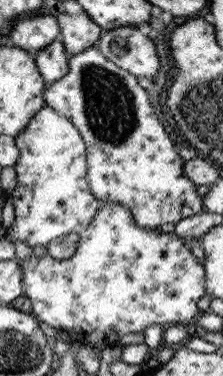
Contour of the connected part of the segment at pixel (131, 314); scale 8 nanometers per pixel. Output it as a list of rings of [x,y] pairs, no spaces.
[[[105,201],[104,203],[100,203],[100,207],[95,211],[91,222],[88,222],[87,226],[77,235],[78,246],[75,250],[75,255],[68,260],[56,260],[48,255],[36,258],[32,255],[27,260],[19,261],[23,294],[27,296],[27,300],[32,304],[33,316],[39,322],[43,322],[47,326],[51,326],[51,328],[57,330],[64,330],[70,337],[78,339],[82,344],[91,344],[93,347],[103,348],[105,342],[111,345],[115,344],[114,342],[116,342],[117,338],[124,334],[129,334],[129,332],[144,332],[149,326],[165,323],[168,325],[181,322],[189,323],[189,320],[197,312],[197,300],[206,294],[204,270],[190,250],[186,248],[184,240],[175,235],[175,233],[159,232],[153,227],[150,229],[139,227],[139,225],[135,225],[135,221],[131,217],[131,211],[127,210],[127,206],[119,205],[117,202]]]

